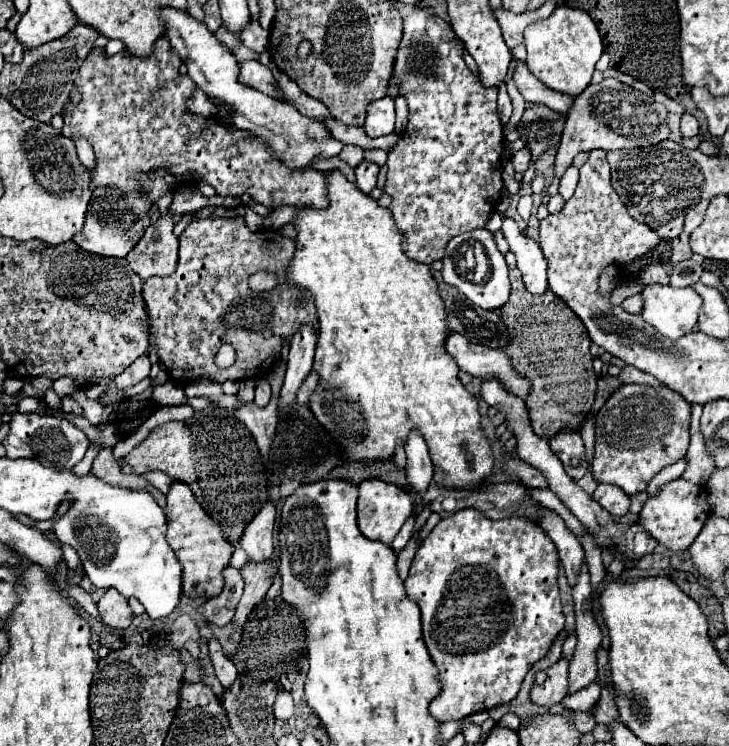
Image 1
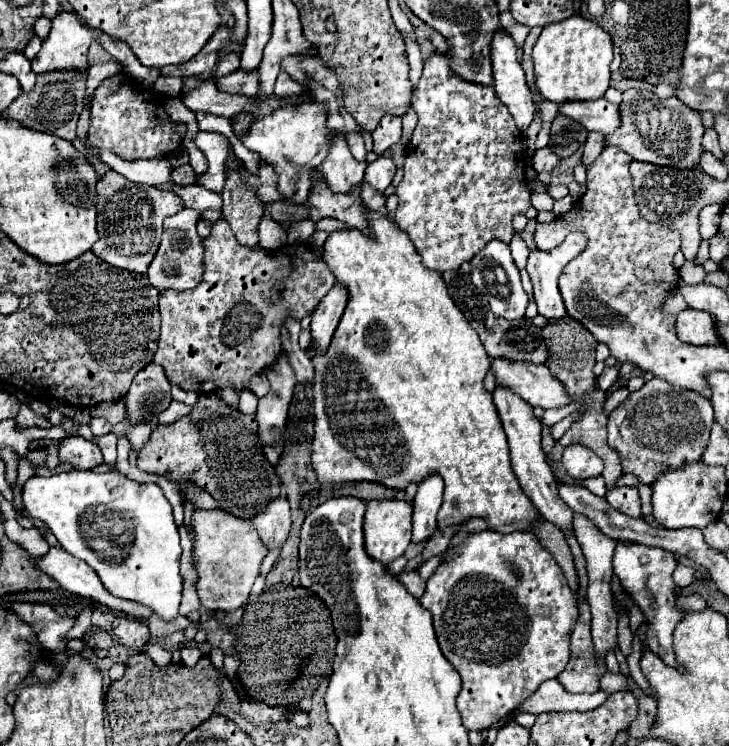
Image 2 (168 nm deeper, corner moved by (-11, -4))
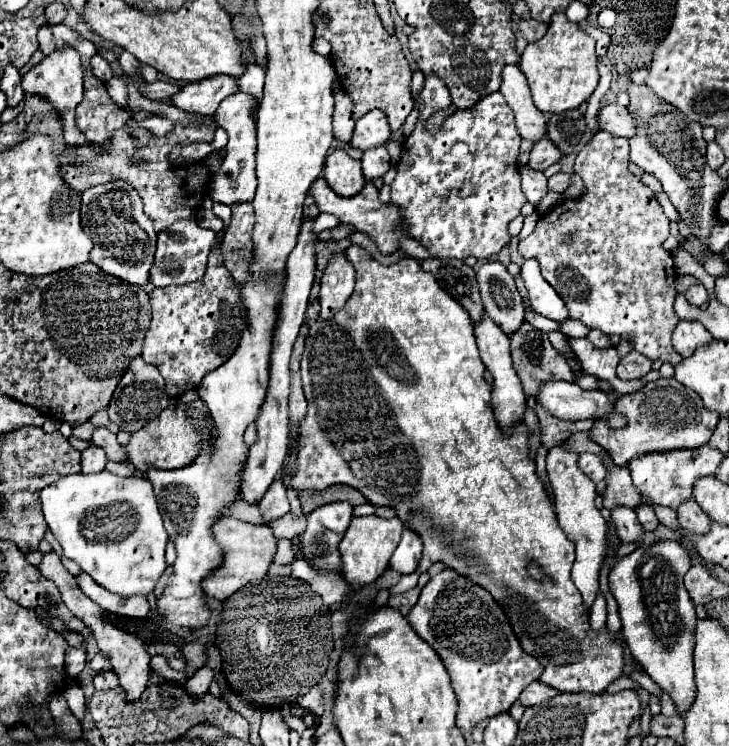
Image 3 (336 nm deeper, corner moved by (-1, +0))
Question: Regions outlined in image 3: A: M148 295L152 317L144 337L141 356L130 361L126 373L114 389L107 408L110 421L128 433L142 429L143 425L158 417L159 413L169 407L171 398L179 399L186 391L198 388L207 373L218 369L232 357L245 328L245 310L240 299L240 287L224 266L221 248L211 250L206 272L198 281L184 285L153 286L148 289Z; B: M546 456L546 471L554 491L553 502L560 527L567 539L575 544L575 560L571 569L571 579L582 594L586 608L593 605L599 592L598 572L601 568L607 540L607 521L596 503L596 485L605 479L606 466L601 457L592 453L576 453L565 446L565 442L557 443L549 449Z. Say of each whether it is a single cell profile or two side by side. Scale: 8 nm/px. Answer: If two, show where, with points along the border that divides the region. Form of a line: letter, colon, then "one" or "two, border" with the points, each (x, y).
A: two, border (140, 356), (147, 362), (150, 362), (160, 373), (165, 390), (170, 398)
B: two, border (579, 454), (577, 465), (595, 485)

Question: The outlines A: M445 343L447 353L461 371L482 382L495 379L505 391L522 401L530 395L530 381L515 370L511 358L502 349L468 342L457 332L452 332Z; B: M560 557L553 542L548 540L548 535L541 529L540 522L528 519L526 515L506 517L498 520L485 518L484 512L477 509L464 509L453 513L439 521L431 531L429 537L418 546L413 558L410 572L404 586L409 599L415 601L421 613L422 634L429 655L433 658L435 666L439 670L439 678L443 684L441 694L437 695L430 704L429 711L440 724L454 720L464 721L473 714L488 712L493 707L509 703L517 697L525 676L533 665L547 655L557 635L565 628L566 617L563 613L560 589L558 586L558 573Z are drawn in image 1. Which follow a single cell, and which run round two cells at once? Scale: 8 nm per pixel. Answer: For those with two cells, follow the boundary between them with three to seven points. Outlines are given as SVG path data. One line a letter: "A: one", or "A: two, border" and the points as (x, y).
A: one
B: one

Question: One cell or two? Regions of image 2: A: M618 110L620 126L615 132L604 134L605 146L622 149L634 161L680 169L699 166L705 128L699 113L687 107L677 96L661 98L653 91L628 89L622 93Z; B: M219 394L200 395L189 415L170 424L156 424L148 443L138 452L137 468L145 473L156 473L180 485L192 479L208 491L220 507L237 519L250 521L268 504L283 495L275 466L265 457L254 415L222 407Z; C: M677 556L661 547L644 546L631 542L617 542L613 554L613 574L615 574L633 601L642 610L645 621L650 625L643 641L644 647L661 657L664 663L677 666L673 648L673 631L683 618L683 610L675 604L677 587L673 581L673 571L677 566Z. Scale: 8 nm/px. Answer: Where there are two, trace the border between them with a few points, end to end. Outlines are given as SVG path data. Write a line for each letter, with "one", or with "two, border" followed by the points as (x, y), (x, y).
A: one
B: one
C: one

